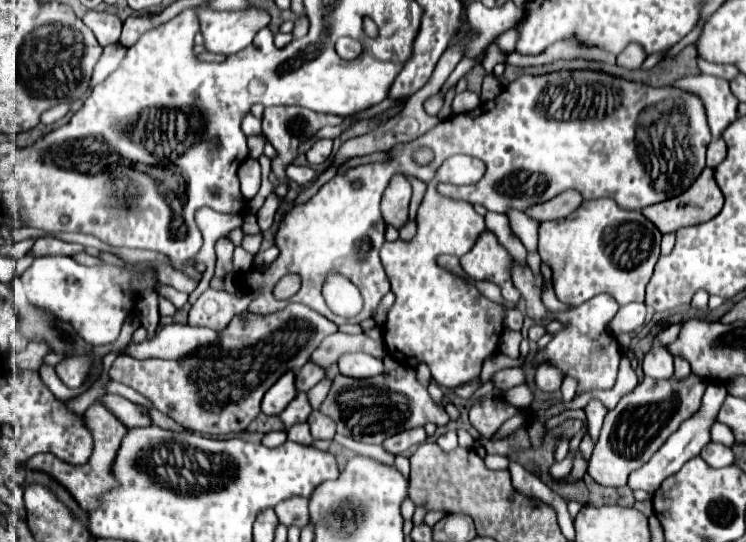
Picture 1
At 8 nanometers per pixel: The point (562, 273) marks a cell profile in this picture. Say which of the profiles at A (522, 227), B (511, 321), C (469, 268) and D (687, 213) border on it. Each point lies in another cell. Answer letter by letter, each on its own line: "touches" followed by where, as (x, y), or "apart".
A: touches (537, 237)
B: apart
C: apart
D: touches (652, 221)

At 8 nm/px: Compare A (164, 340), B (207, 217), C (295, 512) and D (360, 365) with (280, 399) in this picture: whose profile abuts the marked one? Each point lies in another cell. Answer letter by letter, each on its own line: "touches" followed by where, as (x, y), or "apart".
A: apart
B: apart
C: apart
D: apart

